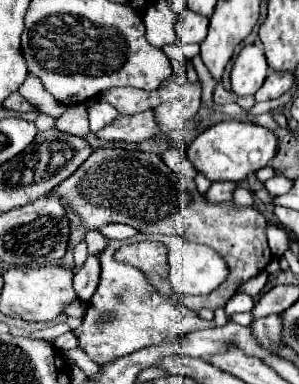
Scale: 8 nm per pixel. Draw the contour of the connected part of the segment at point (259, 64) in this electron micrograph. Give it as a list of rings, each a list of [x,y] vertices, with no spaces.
[[[244,45],[238,53],[230,81],[236,95],[254,95],[268,75],[268,63],[260,45]]]

